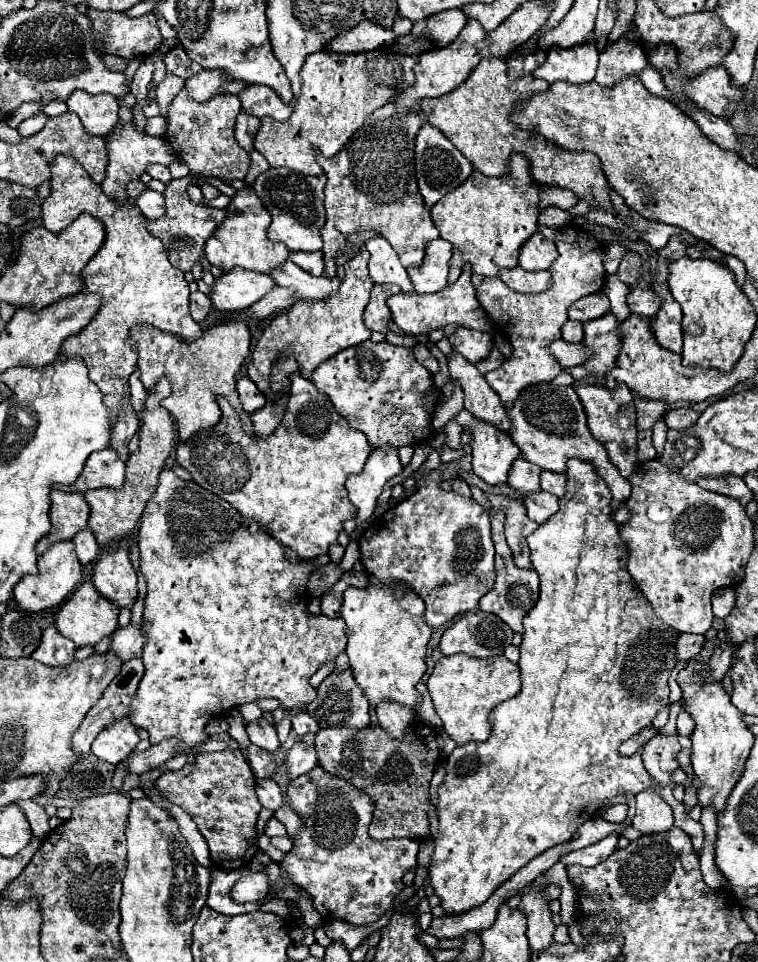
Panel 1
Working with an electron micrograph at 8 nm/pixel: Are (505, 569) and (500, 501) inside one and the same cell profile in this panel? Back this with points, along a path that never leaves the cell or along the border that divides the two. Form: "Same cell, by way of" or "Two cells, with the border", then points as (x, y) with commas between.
Two cells, with the border (493, 507), (495, 507), (497, 510), (502, 510), (505, 513), (505, 536), (508, 542), (508, 547), (511, 549), (514, 563), (520, 569), (533, 570)

